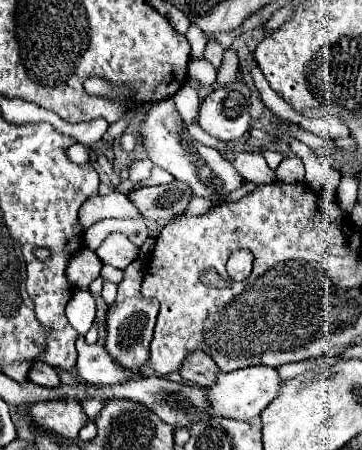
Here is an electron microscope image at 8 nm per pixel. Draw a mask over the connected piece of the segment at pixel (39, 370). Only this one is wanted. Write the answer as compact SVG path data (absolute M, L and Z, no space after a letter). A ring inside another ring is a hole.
M35 362L33 368L29 370L29 380L35 382L35 384L41 384L45 388L53 388L53 386L59 386L61 382L57 380L57 370L45 362Z

